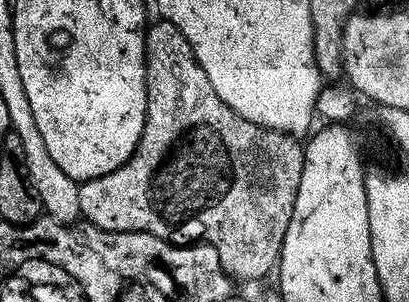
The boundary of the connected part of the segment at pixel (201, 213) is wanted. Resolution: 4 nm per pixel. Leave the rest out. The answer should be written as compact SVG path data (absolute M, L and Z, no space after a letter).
M161 17L155 18L146 29L146 116L144 117L144 129L132 157L120 169L112 169L104 177L85 180L79 186L81 218L89 226L99 227L102 231L143 231L152 233L156 237L165 239L167 243L189 245L199 241L210 244L216 249L220 257L220 265L231 277L231 280L238 279L262 279L266 274L277 268L278 261L282 257L282 246L284 245L284 233L288 233L288 221L292 221L292 209L296 205L296 193L300 189L300 177L304 169L306 152L303 144L295 136L286 135L283 131L268 129L240 117L212 89L212 81L208 81L208 73L200 69L196 61L196 53L192 53L192 45L180 33L172 21Z

